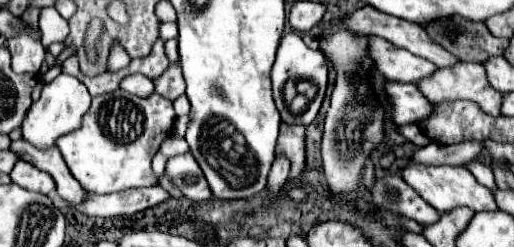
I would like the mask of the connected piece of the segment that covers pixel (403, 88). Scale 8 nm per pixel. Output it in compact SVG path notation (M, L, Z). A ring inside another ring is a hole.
M386 83L386 93L392 103L392 119L396 125L420 125L432 113L434 105L418 91L416 85L408 83Z

